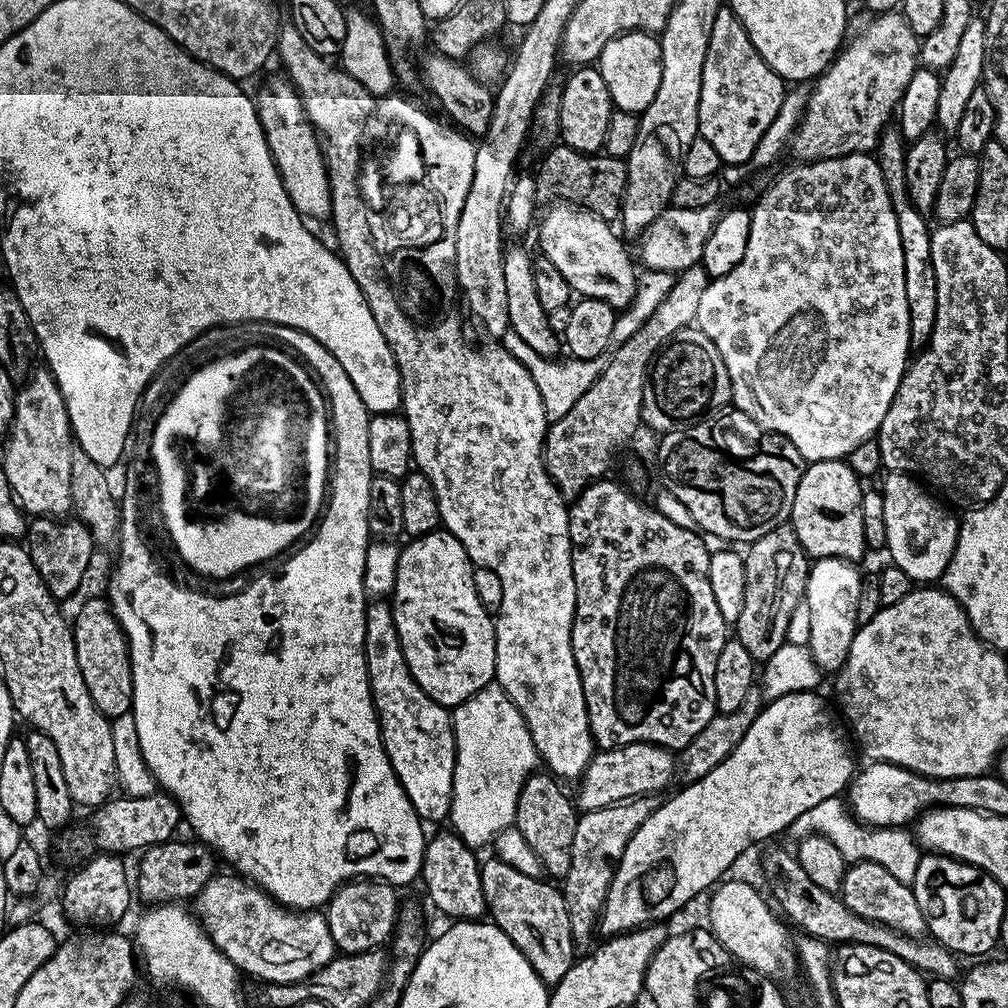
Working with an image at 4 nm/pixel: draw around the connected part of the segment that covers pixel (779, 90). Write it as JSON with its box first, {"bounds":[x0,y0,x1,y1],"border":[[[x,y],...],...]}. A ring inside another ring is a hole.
{"bounds":[698,6,786,166],"border":[[[722,6],[718,10],[718,18],[714,18],[714,26],[710,29],[710,50],[706,50],[706,66],[702,66],[702,98],[698,98],[698,135],[706,138],[714,150],[718,150],[718,158],[728,166],[747,165],[754,154],[754,146],[766,134],[770,122],[778,118],[778,110],[786,95],[786,82],[758,54],[754,42],[750,42],[750,34],[732,9]]]}

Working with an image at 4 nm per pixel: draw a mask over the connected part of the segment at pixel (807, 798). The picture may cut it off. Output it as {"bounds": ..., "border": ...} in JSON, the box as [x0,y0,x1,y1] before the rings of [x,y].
{"bounds":[602,690,854,930],"border":[[[805,690],[802,692],[785,692],[783,696],[779,696],[777,700],[770,700],[757,711],[756,718],[750,730],[746,730],[746,734],[742,738],[742,742],[738,742],[738,746],[722,761],[718,766],[714,766],[714,770],[710,770],[699,778],[693,779],[692,784],[685,786],[681,792],[676,792],[664,805],[653,807],[651,814],[646,818],[646,822],[642,822],[642,826],[638,826],[636,833],[628,840],[628,845],[620,859],[616,861],[616,866],[612,874],[612,884],[608,887],[608,896],[604,900],[602,909],[605,917],[609,916],[612,920],[624,920],[624,928],[628,930],[639,929],[641,926],[651,925],[651,920],[660,920],[663,916],[668,916],[671,912],[676,912],[679,908],[684,908],[699,892],[707,893],[721,879],[720,875],[747,850],[751,844],[756,844],[759,840],[768,840],[771,836],[776,836],[780,831],[782,833],[788,830],[791,823],[798,819],[804,813],[811,813],[811,808],[819,806],[823,800],[828,800],[831,796],[836,796],[840,791],[842,793],[852,783],[854,777],[854,769],[852,770],[852,752],[848,749],[849,737],[846,735],[845,729],[842,727],[839,719],[832,720],[832,712],[824,705],[824,700],[820,696],[815,696],[815,691]]]}

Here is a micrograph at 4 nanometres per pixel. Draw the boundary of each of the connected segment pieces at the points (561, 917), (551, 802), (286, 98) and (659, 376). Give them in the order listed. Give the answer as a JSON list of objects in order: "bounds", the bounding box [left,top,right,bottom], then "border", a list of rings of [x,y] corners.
[{"bounds":[480,858,574,986],"border":[[[499,858],[484,860],[480,866],[480,877],[482,878],[482,890],[484,891],[484,903],[487,911],[492,911],[491,923],[496,924],[518,946],[518,950],[530,962],[533,970],[540,975],[545,985],[555,986],[564,974],[573,966],[574,941],[572,938],[572,927],[568,917],[568,903],[564,901],[564,893],[559,887],[551,888],[548,884],[543,884],[543,879],[535,876],[527,876],[514,866],[502,862]]]},{"bounds":[514,775,578,878],"border":[[[529,775],[528,781],[524,783],[524,789],[520,791],[514,824],[526,838],[530,850],[534,850],[534,854],[539,858],[543,871],[563,878],[567,876],[570,866],[578,812],[574,804],[572,809],[567,794],[556,785],[559,783],[551,775],[536,775]]]},{"bounds":[254,78,332,221],"border":[[[287,78],[266,81],[260,93],[255,93],[254,103],[272,161],[280,171],[290,202],[294,202],[301,216],[327,221],[332,215],[332,199],[328,171],[324,165],[324,149],[316,129],[304,115],[304,104],[292,81]]]},{"bounds":[640,328,731,434],"border":[[[683,328],[657,352],[652,362],[640,419],[657,434],[663,434],[707,417],[704,416],[707,412],[718,411],[731,398],[730,374],[726,362],[722,362],[722,354],[718,354],[718,346],[699,328]]]}]

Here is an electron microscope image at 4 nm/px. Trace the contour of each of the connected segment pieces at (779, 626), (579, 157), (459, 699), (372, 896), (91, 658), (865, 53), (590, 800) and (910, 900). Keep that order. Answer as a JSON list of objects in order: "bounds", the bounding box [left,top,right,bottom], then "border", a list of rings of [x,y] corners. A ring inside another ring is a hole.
[{"bounds":[734,526,810,662],"border":[[[781,526],[770,530],[770,534],[753,540],[751,544],[747,545],[746,552],[748,552],[748,557],[742,560],[744,576],[750,576],[750,578],[754,576],[754,582],[758,584],[758,568],[780,568],[780,574],[782,574],[780,582],[790,590],[790,592],[786,592],[786,596],[776,596],[778,610],[764,610],[764,612],[776,612],[774,622],[768,624],[768,630],[764,634],[758,634],[758,628],[744,626],[744,624],[742,624],[742,628],[734,628],[735,639],[740,640],[742,646],[746,646],[746,650],[750,650],[753,660],[763,662],[771,658],[774,650],[778,650],[789,639],[790,614],[794,614],[796,607],[804,600],[810,557],[798,542],[796,531],[791,526]]]},{"bounds":[535,142,628,222],"border":[[[563,142],[547,149],[543,156],[540,172],[535,173],[537,201],[574,204],[609,222],[619,217],[628,181],[628,166],[621,157],[579,152]]]},{"bounds":[390,530,496,710],"border":[[[437,530],[407,542],[401,547],[396,584],[390,593],[392,621],[420,689],[434,702],[454,710],[493,683],[496,626],[480,601],[472,559],[454,534]]]},{"bounds":[326,878,398,954],"border":[[[356,878],[345,882],[332,893],[326,905],[330,934],[337,949],[344,954],[372,952],[380,943],[393,935],[398,924],[397,889],[393,885],[375,878]]]},{"bounds":[71,596,132,718],"border":[[[96,596],[76,612],[76,624],[71,625],[74,650],[78,654],[78,670],[86,690],[104,716],[115,718],[132,711],[132,659],[128,653],[128,638],[124,635],[116,613],[107,599]]]},{"bounds":[790,11,921,161],"border":[[[903,11],[882,12],[872,20],[853,40],[851,37],[843,45],[836,59],[811,85],[812,93],[807,93],[804,115],[790,141],[790,152],[797,156],[797,161],[829,160],[835,156],[849,156],[852,152],[871,153],[879,144],[881,133],[889,127],[888,119],[891,116],[893,119],[897,111],[906,85],[910,82],[910,74],[914,74],[920,64],[921,37],[910,30]]]},{"bounds":[578,744,673,812],"border":[[[626,744],[623,746],[617,746],[614,748],[609,748],[607,750],[600,750],[595,753],[592,757],[592,761],[588,763],[588,768],[585,769],[583,776],[579,777],[578,785],[580,784],[580,804],[579,807],[583,809],[584,812],[593,812],[599,808],[605,808],[611,804],[618,804],[625,800],[631,800],[633,798],[643,797],[645,794],[652,794],[648,792],[658,792],[662,788],[666,787],[668,784],[668,779],[672,776],[672,756],[673,753],[669,749],[659,747],[655,744]]]},{"bounds":[842,860,925,938],"border":[[[869,860],[853,863],[844,873],[842,899],[850,911],[864,919],[885,924],[909,937],[920,938],[925,935],[922,910],[918,910],[918,902],[914,898],[911,887],[898,882],[898,878],[894,878],[894,874],[886,870],[886,866]]]}]

